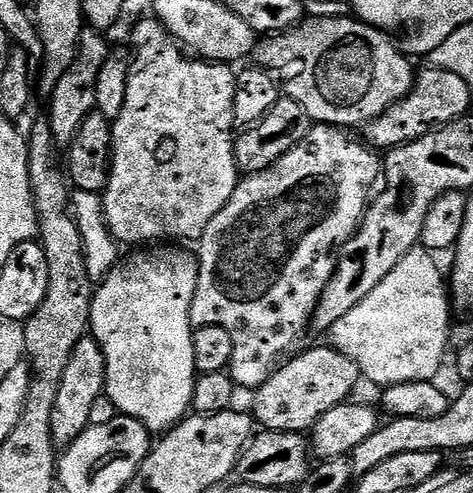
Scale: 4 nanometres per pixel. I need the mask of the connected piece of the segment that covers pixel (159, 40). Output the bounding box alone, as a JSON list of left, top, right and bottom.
[102,19,238,247]

